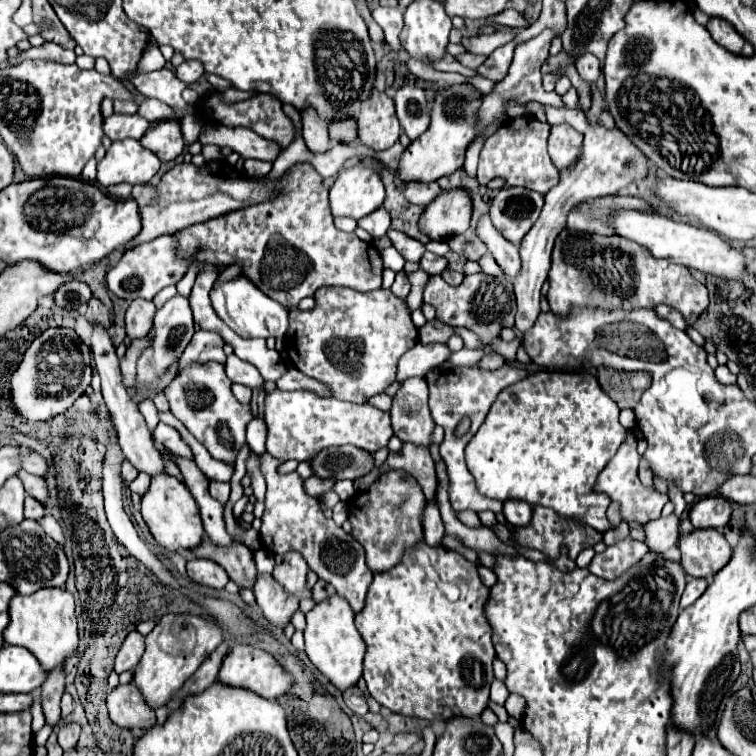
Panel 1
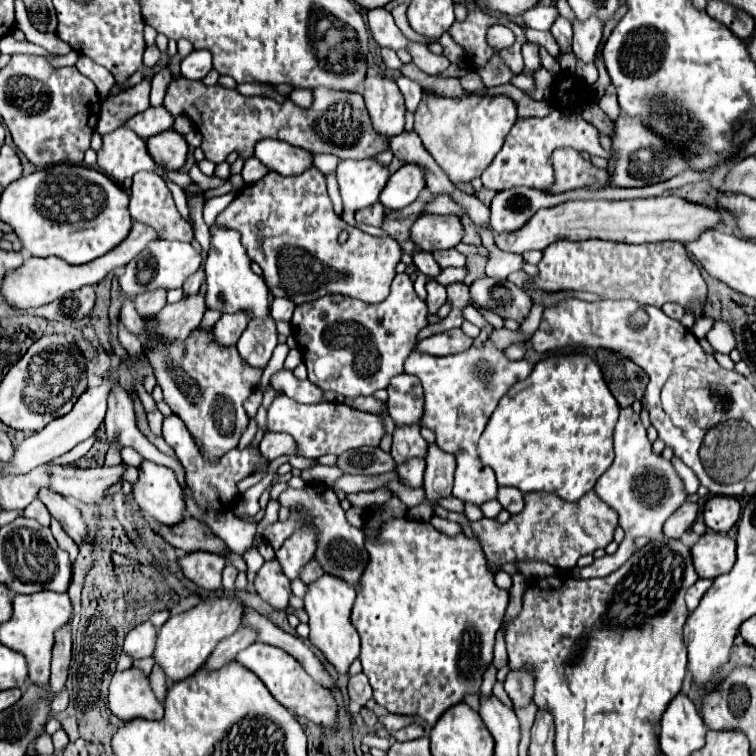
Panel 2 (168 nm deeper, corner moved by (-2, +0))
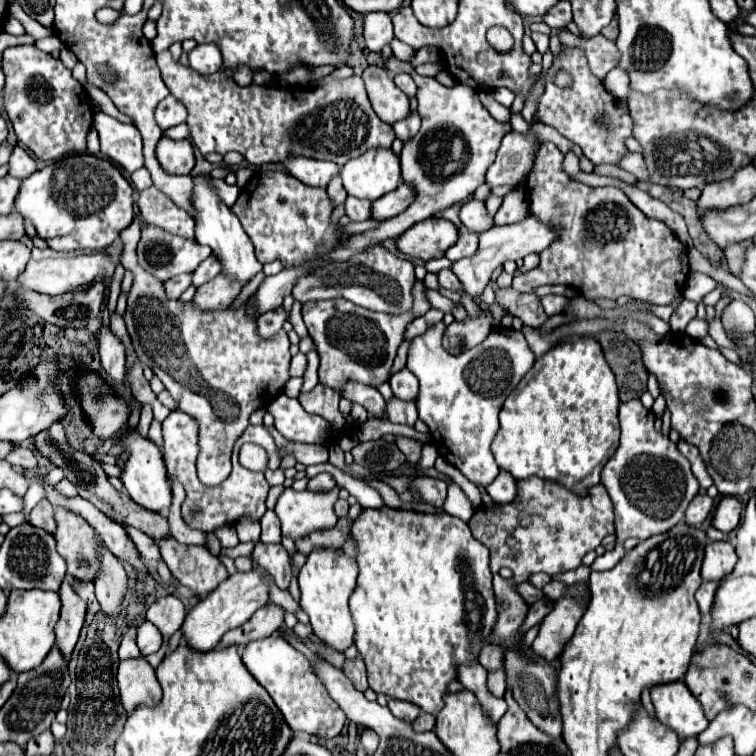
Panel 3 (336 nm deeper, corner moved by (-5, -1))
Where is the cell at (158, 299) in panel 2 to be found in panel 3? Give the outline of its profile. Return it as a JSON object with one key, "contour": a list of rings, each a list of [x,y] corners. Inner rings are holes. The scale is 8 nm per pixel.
{"contour":[[[191,274],[175,276],[175,278],[167,280],[163,286],[165,286],[165,294],[167,294],[167,298],[175,298],[175,300],[177,300],[177,298],[191,286]]]}

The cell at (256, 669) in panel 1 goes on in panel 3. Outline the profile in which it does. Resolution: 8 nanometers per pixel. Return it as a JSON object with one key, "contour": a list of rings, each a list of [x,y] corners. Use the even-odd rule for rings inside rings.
{"contour":[[[269,636],[255,640],[243,648],[243,664],[257,678],[257,682],[269,692],[277,708],[283,712],[287,724],[293,730],[303,730],[319,738],[335,738],[341,734],[347,716],[339,710],[339,704],[327,694],[323,684],[311,674],[309,660],[297,652],[285,638]]]}

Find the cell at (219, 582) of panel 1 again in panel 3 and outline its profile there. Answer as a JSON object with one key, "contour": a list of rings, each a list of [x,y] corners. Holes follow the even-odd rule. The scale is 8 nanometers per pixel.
{"contour":[[[163,538],[157,546],[179,584],[191,588],[197,596],[213,592],[229,576],[221,560],[203,546],[185,546],[175,538]]]}

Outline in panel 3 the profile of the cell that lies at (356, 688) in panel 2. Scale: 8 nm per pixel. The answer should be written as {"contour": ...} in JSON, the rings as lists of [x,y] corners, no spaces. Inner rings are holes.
{"contour":[[[357,656],[357,660],[349,660],[347,664],[345,664],[345,676],[353,682],[353,686],[359,690],[359,692],[365,692],[367,688],[369,688],[369,684],[367,684],[367,674],[365,674],[365,664],[363,664],[363,660]]]}

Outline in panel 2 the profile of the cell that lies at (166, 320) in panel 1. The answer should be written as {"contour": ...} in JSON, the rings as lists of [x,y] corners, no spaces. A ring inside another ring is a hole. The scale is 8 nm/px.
{"contour":[[[200,267],[196,273],[192,273],[192,277],[188,277],[188,279],[184,281],[184,295],[198,293],[198,291],[200,291],[202,281],[204,281],[204,269]]]}

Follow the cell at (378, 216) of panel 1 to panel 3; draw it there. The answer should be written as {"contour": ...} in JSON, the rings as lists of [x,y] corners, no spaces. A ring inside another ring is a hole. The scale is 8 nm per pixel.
{"contour":[[[347,196],[347,200],[345,200],[345,212],[347,212],[347,216],[349,216],[353,222],[369,220],[369,218],[371,218],[371,202]]]}

